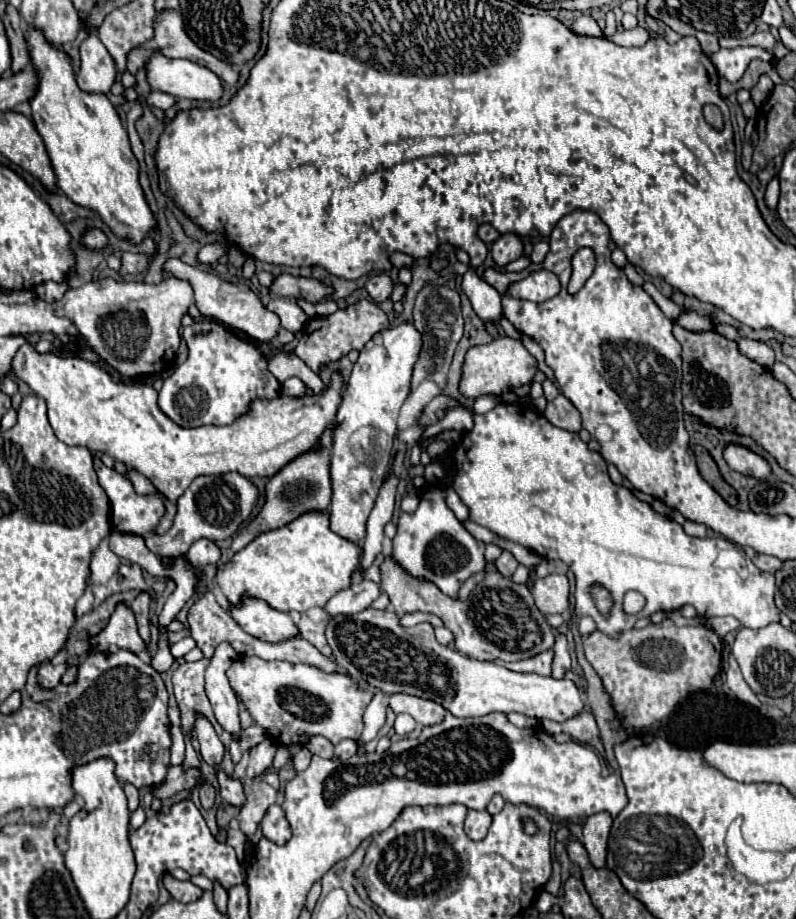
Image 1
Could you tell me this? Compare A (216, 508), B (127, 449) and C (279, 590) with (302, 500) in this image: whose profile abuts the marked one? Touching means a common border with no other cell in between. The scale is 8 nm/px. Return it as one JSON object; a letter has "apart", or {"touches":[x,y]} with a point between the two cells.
{"A":{"touches":[240,528]},"B":{"touches":[303,452]},"C":{"touches":[281,527]}}

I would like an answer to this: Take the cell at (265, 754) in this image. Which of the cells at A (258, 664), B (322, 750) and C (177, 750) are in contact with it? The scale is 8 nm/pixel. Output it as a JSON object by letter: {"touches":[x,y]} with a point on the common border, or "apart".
{"A":{"touches":[272,739]},"B":"apart","C":"apart"}

